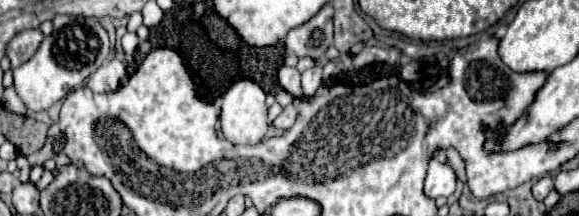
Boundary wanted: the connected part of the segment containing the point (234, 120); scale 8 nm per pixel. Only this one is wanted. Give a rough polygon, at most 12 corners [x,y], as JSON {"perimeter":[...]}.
{"perimeter":[[235,82],[221,104],[221,130],[233,144],[267,134],[265,92]]}

